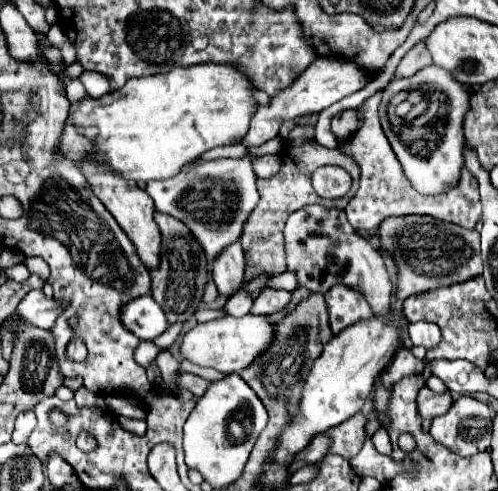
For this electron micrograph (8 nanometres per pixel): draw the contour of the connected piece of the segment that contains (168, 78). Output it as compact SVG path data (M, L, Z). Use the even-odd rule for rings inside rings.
M198 63L190 67L172 67L168 73L150 75L150 77L134 77L128 79L126 85L114 93L106 93L100 99L82 99L70 107L70 117L66 121L66 129L62 135L62 151L80 165L80 159L86 155L102 155L110 161L112 169L126 179L134 181L152 181L152 179L170 179L188 163L194 163L202 153L242 141L248 133L250 119L256 113L256 99L252 95L252 81L246 73L234 69L232 63ZM76 127L98 127L96 145L76 133Z

